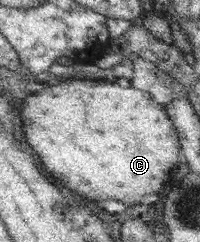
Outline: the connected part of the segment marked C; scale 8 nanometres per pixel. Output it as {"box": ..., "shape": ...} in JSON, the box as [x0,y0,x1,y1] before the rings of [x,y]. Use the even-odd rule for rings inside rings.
{"box":[22,80,184,204],"shape":[[[68,80],[68,82],[62,84],[62,98],[58,96],[58,84],[54,84],[54,86],[48,86],[40,94],[28,96],[24,106],[22,106],[22,116],[26,118],[26,126],[24,126],[26,138],[34,146],[34,150],[40,152],[40,158],[42,158],[46,170],[50,170],[68,188],[80,192],[82,196],[86,196],[90,200],[98,200],[98,202],[102,202],[102,200],[120,200],[120,202],[126,202],[126,204],[138,204],[148,194],[158,195],[161,193],[160,190],[164,190],[164,186],[168,187],[174,180],[170,178],[170,170],[178,168],[178,164],[182,162],[184,156],[180,156],[180,136],[178,136],[177,128],[174,128],[174,122],[172,122],[172,118],[170,118],[168,113],[166,106],[156,102],[149,92],[134,88],[133,86],[122,88],[120,84],[112,84],[112,82],[104,82],[104,80],[86,80],[86,82],[84,80]],[[58,100],[62,104],[66,104],[66,108],[58,108]]]}

